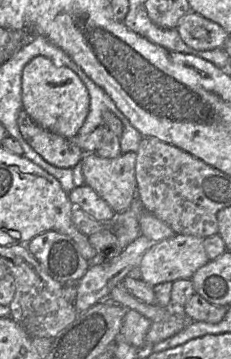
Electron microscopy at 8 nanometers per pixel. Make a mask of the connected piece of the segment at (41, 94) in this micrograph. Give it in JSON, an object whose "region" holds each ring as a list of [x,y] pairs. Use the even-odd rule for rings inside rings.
{"region":[[[43,55],[33,57],[22,75],[22,103],[28,116],[40,127],[64,138],[76,137],[90,108],[86,86],[70,68],[58,65]]]}

